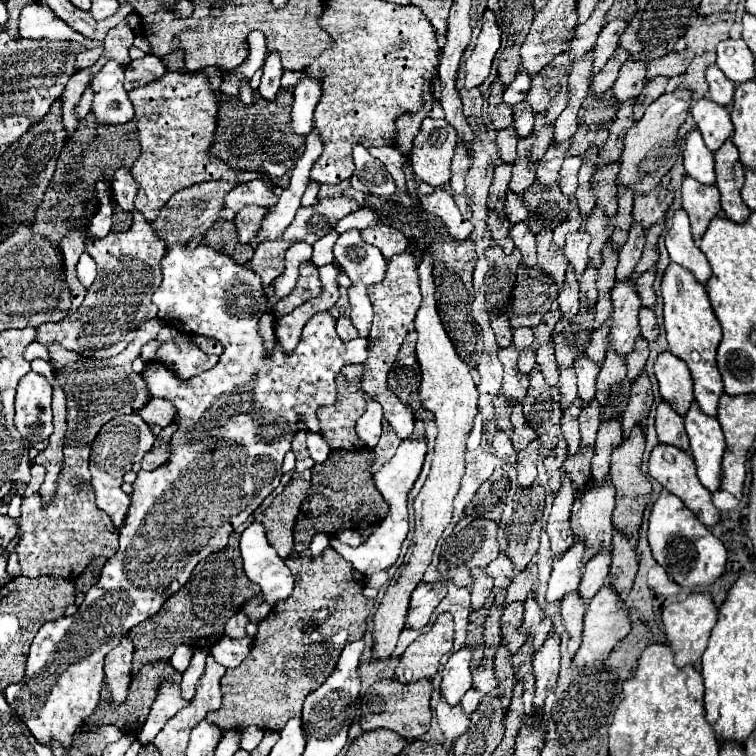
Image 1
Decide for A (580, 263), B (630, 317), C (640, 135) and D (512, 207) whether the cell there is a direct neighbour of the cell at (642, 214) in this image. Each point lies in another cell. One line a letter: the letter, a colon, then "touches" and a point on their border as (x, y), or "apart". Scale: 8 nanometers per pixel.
A: apart
B: apart
C: touches (648, 193)
D: apart

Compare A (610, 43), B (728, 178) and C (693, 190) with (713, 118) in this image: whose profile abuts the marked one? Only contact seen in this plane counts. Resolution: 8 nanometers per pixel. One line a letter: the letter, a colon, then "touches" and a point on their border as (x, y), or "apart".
A: apart
B: touches (721, 144)
C: apart

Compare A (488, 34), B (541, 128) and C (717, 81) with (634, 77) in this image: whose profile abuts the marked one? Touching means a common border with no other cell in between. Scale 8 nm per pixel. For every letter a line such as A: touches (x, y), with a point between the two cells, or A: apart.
A: apart
B: apart
C: apart

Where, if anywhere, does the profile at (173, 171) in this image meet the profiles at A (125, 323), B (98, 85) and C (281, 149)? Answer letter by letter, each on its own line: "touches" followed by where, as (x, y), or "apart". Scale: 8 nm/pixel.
A: touches (135, 196)
B: touches (132, 105)
C: touches (214, 131)

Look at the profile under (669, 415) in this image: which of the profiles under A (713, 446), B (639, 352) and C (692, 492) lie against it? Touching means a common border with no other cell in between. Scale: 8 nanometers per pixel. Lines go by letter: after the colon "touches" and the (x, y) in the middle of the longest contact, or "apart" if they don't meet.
A: touches (686, 433)
B: apart
C: touches (674, 445)

